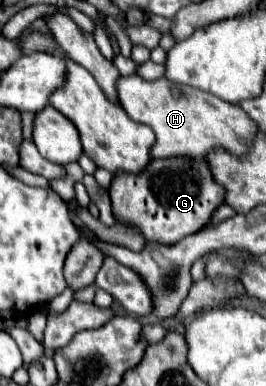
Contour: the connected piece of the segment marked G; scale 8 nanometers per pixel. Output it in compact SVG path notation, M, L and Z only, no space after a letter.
M152 158L140 174L116 172L110 184L110 200L116 218L138 228L146 240L172 244L202 230L216 208L224 204L224 186L220 186L206 158Z

